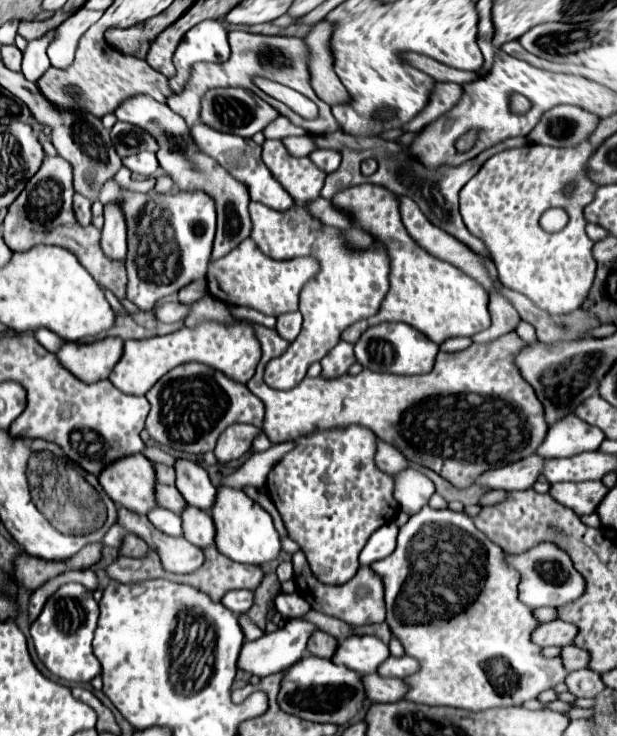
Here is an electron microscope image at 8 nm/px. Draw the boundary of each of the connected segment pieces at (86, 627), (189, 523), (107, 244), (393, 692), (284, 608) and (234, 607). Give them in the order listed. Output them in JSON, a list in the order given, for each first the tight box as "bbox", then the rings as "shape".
[{"bbox":[30,583,102,683],"shape":[[[80,583],[62,585],[46,601],[40,617],[30,627],[30,635],[38,657],[56,677],[74,683],[88,683],[96,675],[100,675],[102,665],[92,649],[96,621],[98,621],[98,603],[94,601],[92,591],[88,591]]]},{"bbox":[180,507,216,549],"shape":[[[186,507],[186,511],[180,517],[182,517],[182,527],[184,527],[184,537],[190,543],[194,543],[200,549],[214,545],[216,527],[210,513],[198,511],[196,507]]]},{"bbox":[100,201,126,257],"shape":[[[112,201],[104,207],[104,229],[100,243],[108,257],[126,257],[126,217],[122,215],[120,201]]]},{"bbox":[364,673,410,703],"shape":[[[376,673],[364,677],[366,695],[374,703],[396,703],[406,697],[406,691],[410,689],[404,679],[384,679]]]},{"bbox":[274,593,310,619],"shape":[[[280,593],[280,595],[276,595],[274,603],[276,603],[278,613],[280,613],[284,619],[302,617],[302,615],[306,615],[306,613],[310,611],[310,605],[306,603],[306,599],[300,597],[300,595],[296,595],[296,593],[292,593],[292,595]]]},{"bbox":[222,591,254,615],"shape":[[[228,591],[228,593],[222,597],[222,605],[228,607],[232,613],[240,615],[240,613],[244,613],[244,611],[250,609],[252,597],[254,597],[252,591]]]}]

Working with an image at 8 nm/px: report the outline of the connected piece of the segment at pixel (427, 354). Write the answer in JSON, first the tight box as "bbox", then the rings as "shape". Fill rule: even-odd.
{"bbox":[356,323,438,375],"shape":[[[380,323],[368,327],[364,335],[356,341],[356,361],[372,371],[398,373],[398,375],[422,375],[428,373],[434,365],[438,345],[432,343],[424,333],[406,325],[406,323]]]}

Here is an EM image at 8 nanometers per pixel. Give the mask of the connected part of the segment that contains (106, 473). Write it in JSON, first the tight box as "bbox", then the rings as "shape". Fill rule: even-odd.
{"bbox":[98,453,158,515],"shape":[[[142,453],[112,463],[98,475],[98,481],[116,505],[138,515],[148,515],[158,507],[158,499],[154,495],[156,471],[152,461]]]}

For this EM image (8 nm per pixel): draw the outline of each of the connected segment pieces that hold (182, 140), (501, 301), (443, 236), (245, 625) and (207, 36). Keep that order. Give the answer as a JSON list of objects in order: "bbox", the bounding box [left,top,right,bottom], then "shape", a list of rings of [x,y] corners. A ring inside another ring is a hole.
[{"bbox":[114,95,252,259],"shape":[[[136,95],[136,97],[126,99],[114,111],[114,115],[118,117],[118,121],[126,121],[136,127],[142,127],[156,139],[156,143],[160,147],[156,153],[158,163],[166,171],[166,175],[172,177],[172,181],[178,189],[204,191],[206,195],[210,195],[214,199],[216,213],[218,213],[218,231],[216,231],[216,239],[214,239],[212,259],[224,257],[242,239],[246,239],[250,235],[250,229],[252,229],[252,223],[248,217],[250,195],[248,195],[246,187],[242,183],[238,183],[220,163],[214,163],[214,159],[210,159],[210,155],[206,157],[204,151],[198,151],[198,145],[194,143],[194,139],[190,135],[190,127],[186,125],[186,121],[180,115],[176,115],[168,105],[158,103],[148,95]]]},{"bbox":[472,292,520,343],"shape":[[[495,292],[490,295],[489,305],[500,305],[500,307],[490,307],[492,311],[492,325],[484,329],[482,333],[476,333],[472,337],[474,343],[488,343],[504,333],[510,333],[516,329],[520,315],[513,305],[501,294]]]},{"bbox":[400,197,494,291],"shape":[[[400,197],[400,213],[404,227],[420,247],[424,247],[434,257],[448,261],[458,269],[466,271],[470,277],[480,281],[488,291],[492,291],[494,283],[488,277],[486,269],[482,267],[478,255],[472,253],[464,243],[454,239],[446,231],[442,231],[440,227],[434,227],[410,197]]]},{"bbox":[240,615,262,641],"shape":[[[240,615],[240,625],[242,625],[242,631],[244,631],[246,641],[254,641],[254,639],[262,637],[262,631],[246,615]]]},{"bbox":[170,21,230,93],"shape":[[[202,21],[194,29],[190,29],[182,43],[178,45],[174,53],[174,65],[176,65],[176,77],[170,79],[170,87],[180,93],[184,91],[190,75],[192,65],[200,61],[208,63],[222,63],[230,57],[230,45],[228,45],[228,31],[224,27],[224,21]]]}]

